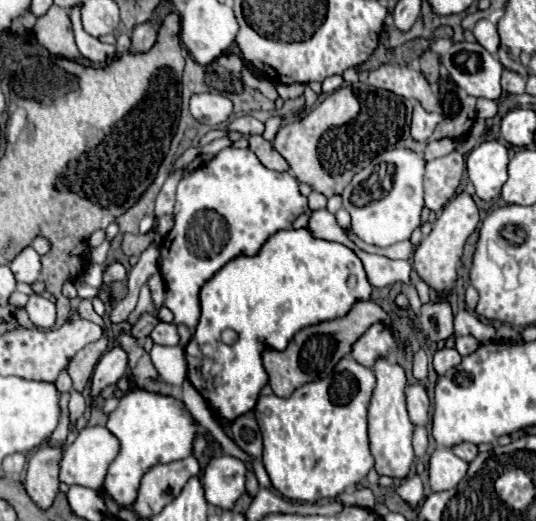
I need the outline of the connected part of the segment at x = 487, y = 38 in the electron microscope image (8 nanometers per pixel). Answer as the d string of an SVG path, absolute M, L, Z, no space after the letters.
M480 20L480 22L476 22L476 26L474 26L474 36L476 36L476 40L478 40L480 46L484 46L490 54L496 54L498 46L500 46L496 24L492 24L490 20Z

